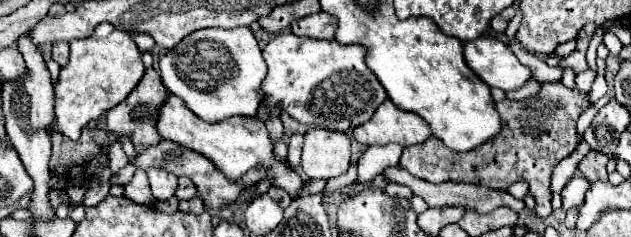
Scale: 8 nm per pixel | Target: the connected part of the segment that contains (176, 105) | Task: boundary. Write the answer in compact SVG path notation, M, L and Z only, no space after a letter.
M170 95L166 99L166 105L162 105L162 109L160 109L158 133L162 135L162 139L174 141L174 143L178 143L182 147L188 147L188 149L204 155L230 181L238 181L246 171L250 171L254 167L262 167L266 171L266 179L272 183L272 187L284 189L292 199L300 197L302 189L308 187L308 181L304 181L288 165L288 161L278 161L274 157L274 143L270 139L270 133L268 133L264 121L258 119L258 117L254 117L254 119L232 117L232 119L222 121L222 123L206 123L200 117L196 117L184 105L184 101L180 101L180 97Z

